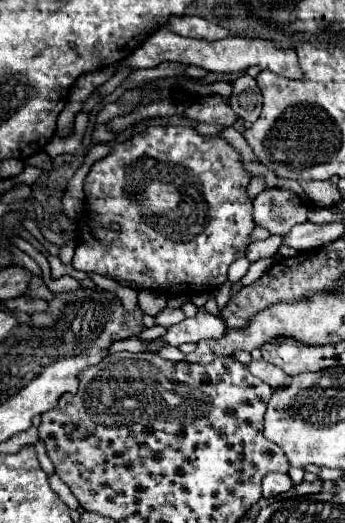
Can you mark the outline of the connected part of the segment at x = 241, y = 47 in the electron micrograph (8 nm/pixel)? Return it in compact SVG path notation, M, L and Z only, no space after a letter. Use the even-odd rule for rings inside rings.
M165 28L149 36L129 58L129 64L133 68L153 68L161 62L179 62L179 64L195 64L211 72L235 72L235 70L247 70L249 66L261 66L263 70L271 70L275 74L281 74L285 78L301 78L303 72L297 62L295 52L279 52L273 42L269 40L249 40L249 38L223 38L217 42L205 42L205 40L193 40L177 36Z

